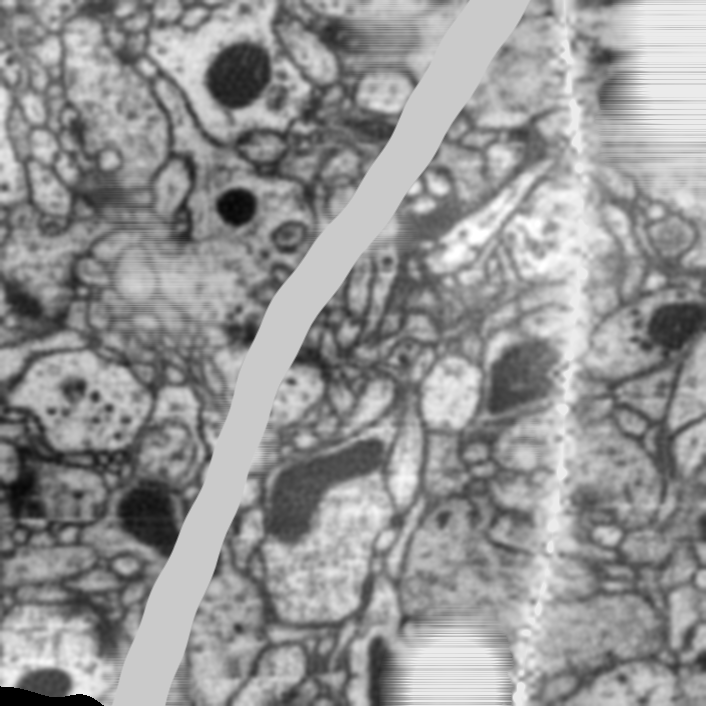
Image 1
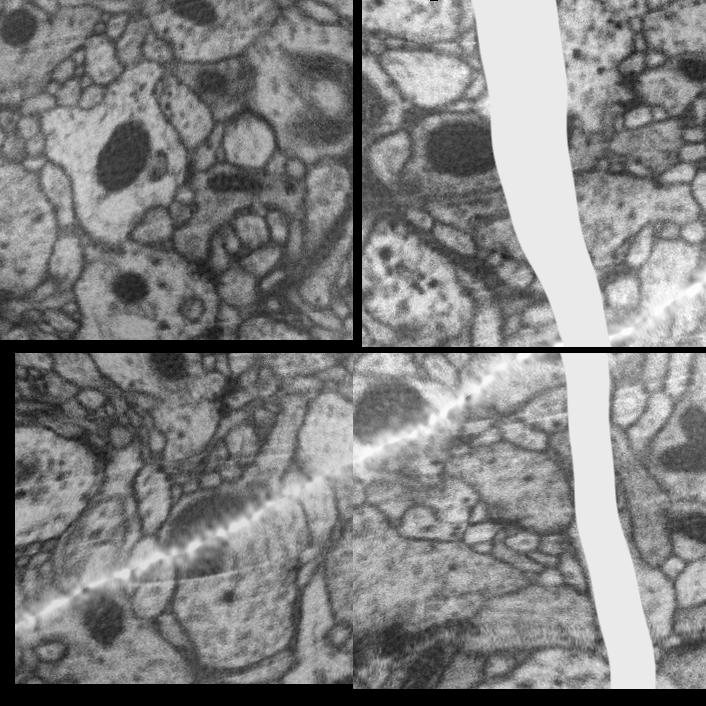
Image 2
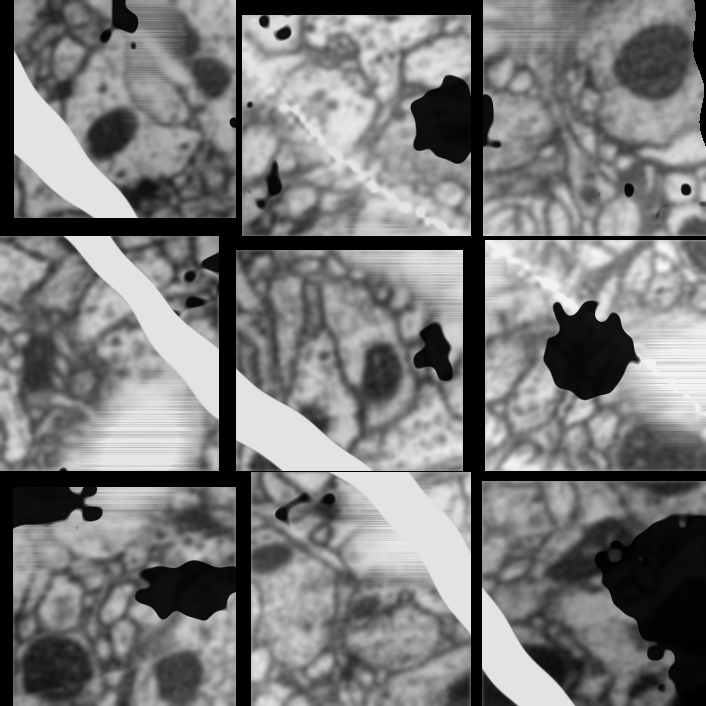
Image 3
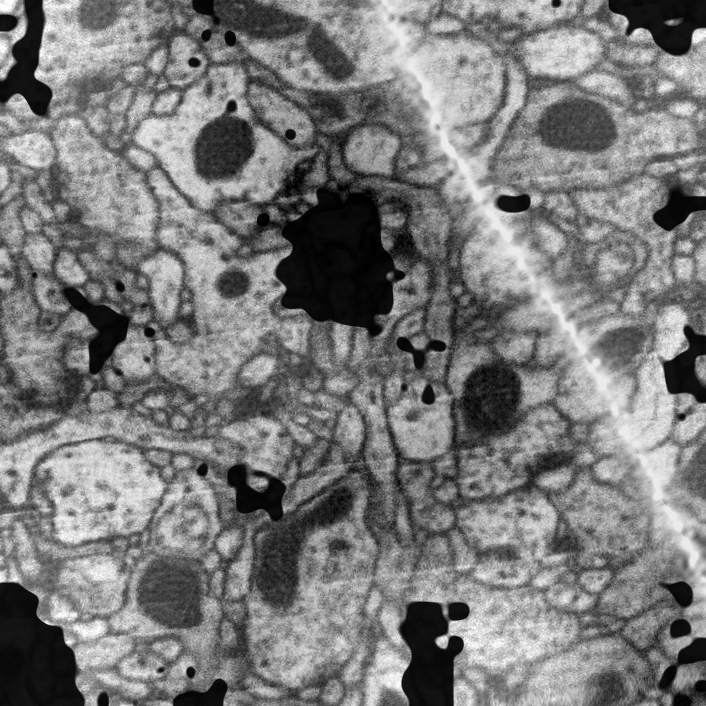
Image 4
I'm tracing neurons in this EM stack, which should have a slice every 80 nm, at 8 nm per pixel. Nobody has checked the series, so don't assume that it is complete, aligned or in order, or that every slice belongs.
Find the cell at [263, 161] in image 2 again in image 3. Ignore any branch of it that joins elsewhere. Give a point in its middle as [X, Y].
[252, 152]

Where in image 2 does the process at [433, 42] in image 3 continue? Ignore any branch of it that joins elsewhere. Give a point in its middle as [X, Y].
[428, 79]

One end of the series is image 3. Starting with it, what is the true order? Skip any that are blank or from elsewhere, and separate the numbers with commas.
3, 4, 1, 2

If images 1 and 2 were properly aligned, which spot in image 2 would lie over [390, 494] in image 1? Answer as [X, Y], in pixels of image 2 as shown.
[306, 509]

